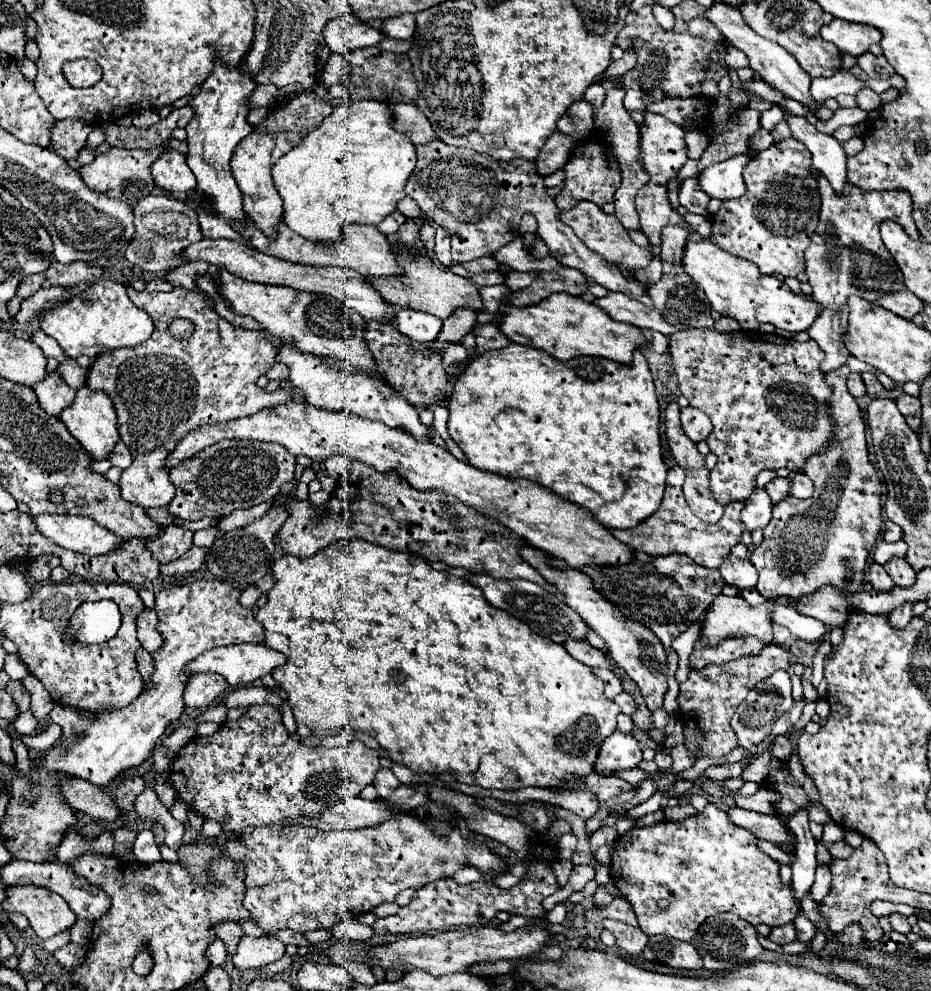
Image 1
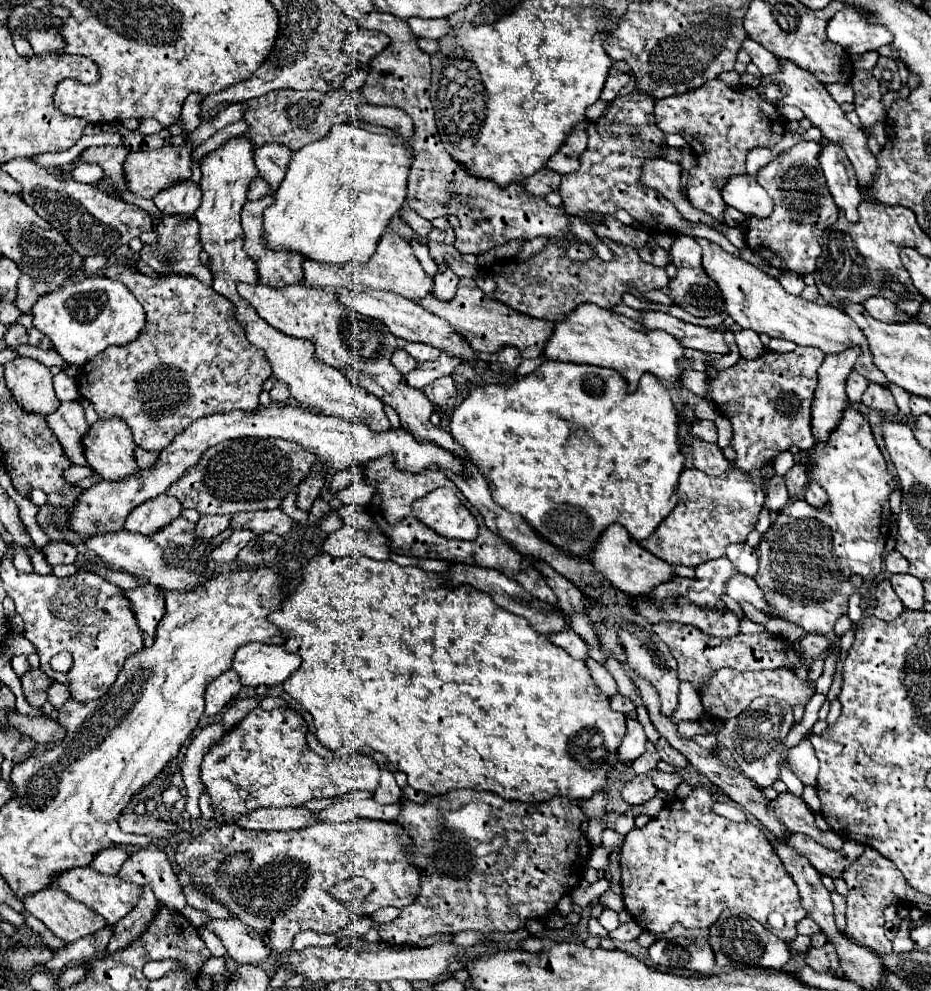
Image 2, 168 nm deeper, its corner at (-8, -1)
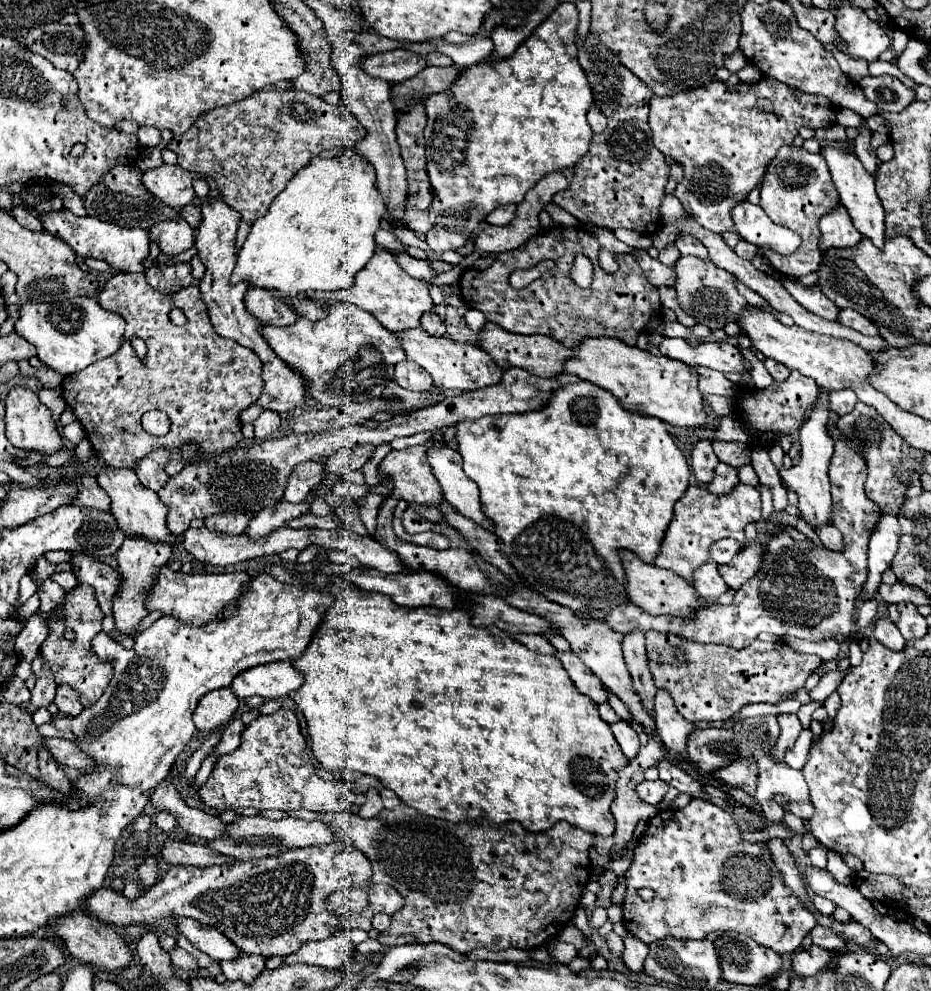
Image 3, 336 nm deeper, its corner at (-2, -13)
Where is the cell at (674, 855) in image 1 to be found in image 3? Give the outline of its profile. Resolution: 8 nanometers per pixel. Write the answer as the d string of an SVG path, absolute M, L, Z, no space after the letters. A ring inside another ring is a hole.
M693 799L683 809L659 811L647 821L647 829L635 847L635 861L625 873L625 881L627 895L623 901L623 925L631 935L647 945L665 935L703 939L713 931L737 931L759 945L785 955L795 953L795 949L801 947L803 937L817 925L813 913L809 913L801 899L785 885L767 845L745 841L733 815L703 799ZM641 887L651 887L655 897L651 901L643 901L637 895L637 889Z

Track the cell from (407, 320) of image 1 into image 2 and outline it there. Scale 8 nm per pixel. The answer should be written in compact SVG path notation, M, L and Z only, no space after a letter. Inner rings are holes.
M415 341L405 343L405 351L407 351L413 359L417 359L419 363L421 363L421 361L433 361L433 359L437 359L439 353L441 353L437 347L431 347L431 345L425 345L425 343L415 343Z

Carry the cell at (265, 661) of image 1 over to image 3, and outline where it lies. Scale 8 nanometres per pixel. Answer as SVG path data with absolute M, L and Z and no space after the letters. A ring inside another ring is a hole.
M279 661L257 665L251 671L243 671L239 677L235 677L231 689L237 697L261 695L263 699L279 699L299 689L301 685L303 673L299 673L291 665L291 661Z

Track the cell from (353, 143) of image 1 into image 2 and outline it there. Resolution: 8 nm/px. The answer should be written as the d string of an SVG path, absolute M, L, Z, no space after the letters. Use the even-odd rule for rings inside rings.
M351 123L333 125L325 137L293 153L285 179L275 193L275 203L263 213L265 243L271 249L293 249L315 261L367 261L375 253L377 241L391 223L391 217L405 203L411 163L411 147L403 145L403 141L393 135L377 135L361 127L353 127Z

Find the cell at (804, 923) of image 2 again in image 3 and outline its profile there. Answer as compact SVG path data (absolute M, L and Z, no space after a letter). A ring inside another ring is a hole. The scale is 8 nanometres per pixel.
M817 925L815 929L811 929L811 939L815 945L829 949L829 951L839 951L841 947L845 947L845 939L839 933L835 935L835 931L831 927Z

